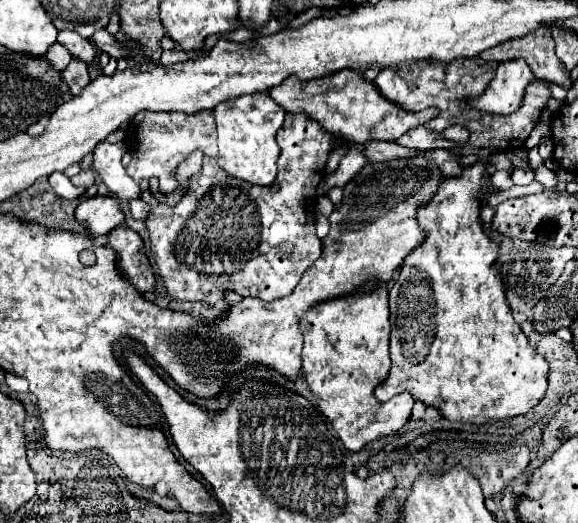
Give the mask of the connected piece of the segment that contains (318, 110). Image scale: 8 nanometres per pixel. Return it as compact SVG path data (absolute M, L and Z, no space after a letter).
M342 69L340 73L312 81L300 81L298 77L288 77L282 85L272 87L268 95L280 107L284 107L286 113L306 113L308 117L318 121L324 129L328 129L328 133L344 137L346 141L354 143L364 143L368 139L396 141L410 129L416 129L418 125L424 125L438 115L438 109L434 107L418 113L398 107L396 103L382 97L374 81L364 79L362 73L354 69Z

